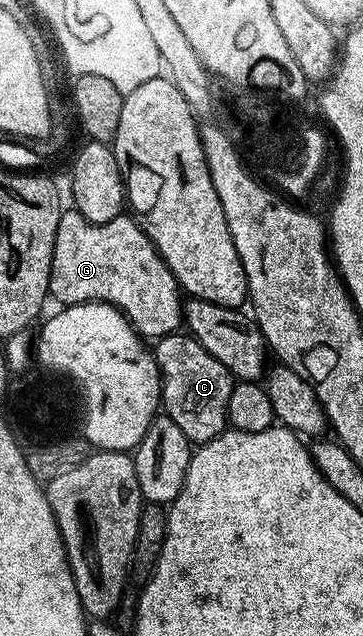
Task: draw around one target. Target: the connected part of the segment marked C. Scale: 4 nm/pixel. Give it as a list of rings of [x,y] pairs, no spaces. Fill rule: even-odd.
[[[187,333],[164,335],[154,344],[153,354],[161,376],[162,410],[165,412],[166,418],[172,419],[177,425],[177,429],[181,429],[181,433],[185,433],[188,441],[195,445],[202,445],[228,430],[227,406],[231,396],[233,376],[224,363],[217,361],[217,357],[210,355],[194,337]]]

